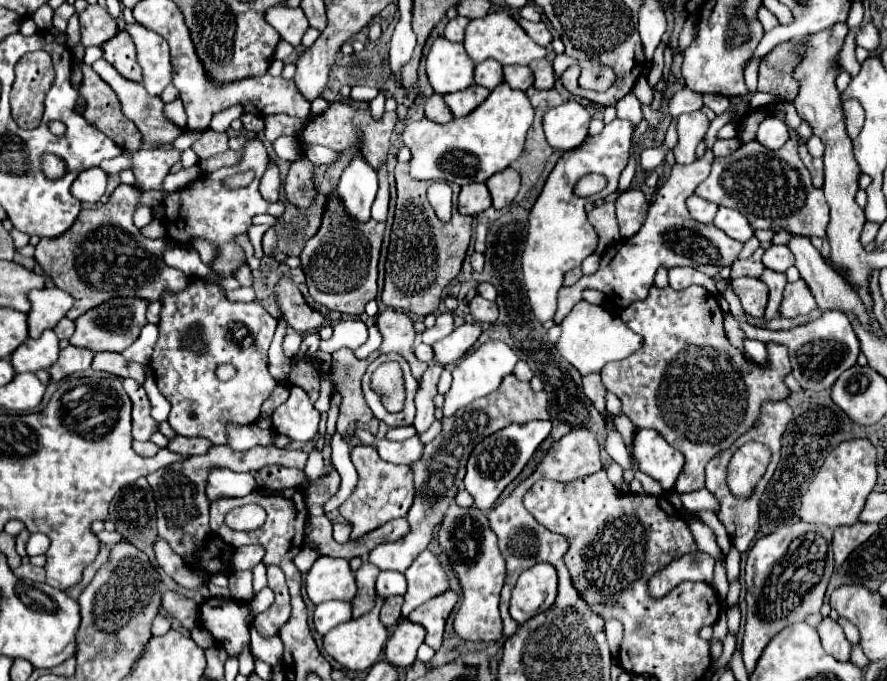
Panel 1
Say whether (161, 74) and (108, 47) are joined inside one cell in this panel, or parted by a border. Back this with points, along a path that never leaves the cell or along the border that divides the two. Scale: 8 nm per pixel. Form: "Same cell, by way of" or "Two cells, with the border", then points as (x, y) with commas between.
Two cells, with the border (126, 31), (127, 33), (129, 33), (129, 35), (131, 35), (135, 43), (135, 47), (137, 50), (137, 61), (142, 69), (142, 84)

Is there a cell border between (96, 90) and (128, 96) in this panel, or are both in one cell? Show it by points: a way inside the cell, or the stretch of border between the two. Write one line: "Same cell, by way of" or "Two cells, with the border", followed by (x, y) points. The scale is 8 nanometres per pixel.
Two cells, with the border (92, 66), (95, 73), (117, 94), (125, 117), (133, 121), (141, 132), (142, 143), (138, 150)

